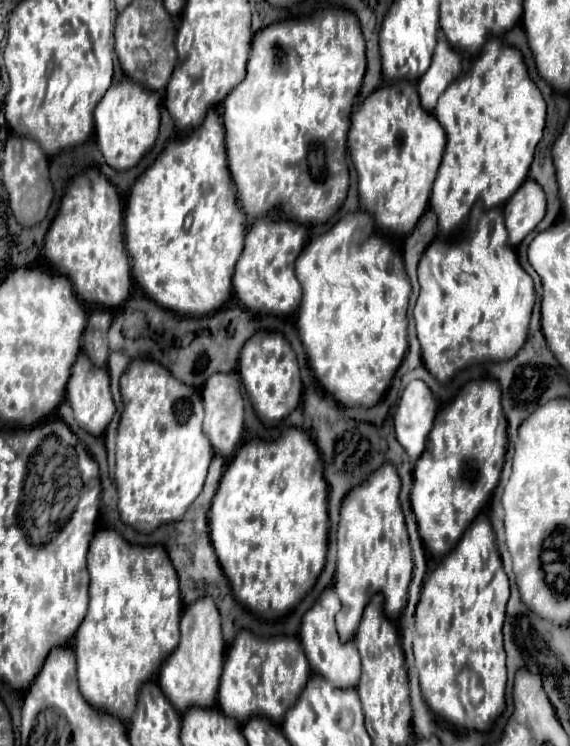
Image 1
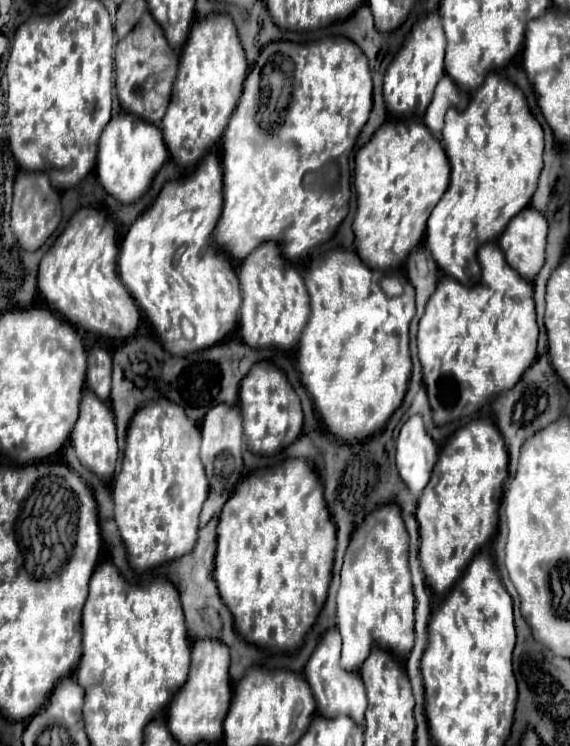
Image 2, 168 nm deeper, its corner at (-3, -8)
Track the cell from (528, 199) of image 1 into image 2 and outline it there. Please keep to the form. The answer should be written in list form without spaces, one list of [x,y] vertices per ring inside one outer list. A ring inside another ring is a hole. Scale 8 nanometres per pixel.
[[[528,206],[508,224],[506,232],[498,240],[498,246],[502,248],[508,264],[528,282],[538,276],[546,260],[546,236],[546,216]]]

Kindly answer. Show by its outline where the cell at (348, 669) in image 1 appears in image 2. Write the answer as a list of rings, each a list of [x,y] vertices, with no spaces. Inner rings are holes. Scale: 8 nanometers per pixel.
[[[332,628],[328,630],[320,644],[316,646],[314,654],[310,656],[306,668],[304,668],[304,676],[306,682],[310,684],[314,698],[316,698],[316,712],[320,716],[326,718],[334,718],[334,716],[348,716],[354,720],[354,724],[364,726],[364,712],[366,712],[366,688],[362,684],[362,678],[358,676],[358,672],[346,672],[340,666],[340,648],[342,648],[342,640],[338,636],[338,630]]]

